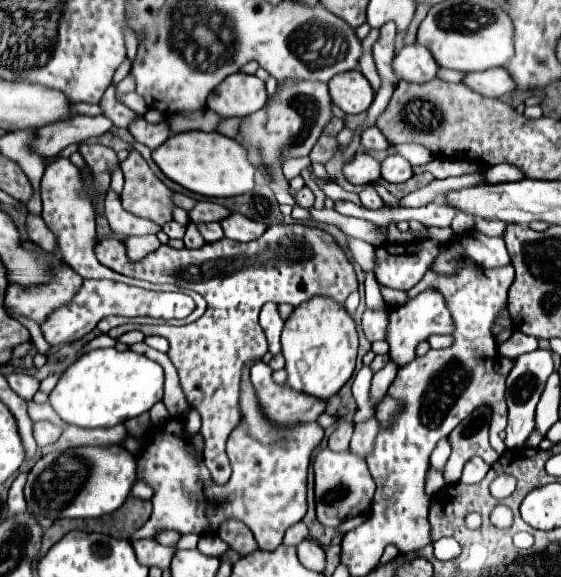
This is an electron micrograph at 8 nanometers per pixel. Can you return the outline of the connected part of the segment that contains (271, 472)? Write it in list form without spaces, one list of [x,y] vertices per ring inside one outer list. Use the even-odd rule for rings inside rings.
[[[249,388],[241,398],[245,398],[245,402],[241,402],[241,406],[245,406],[245,418],[227,442],[233,474],[225,486],[211,482],[202,457],[203,439],[197,434],[189,444],[185,438],[185,422],[171,418],[153,428],[149,434],[149,446],[137,458],[139,478],[149,482],[155,490],[151,498],[153,514],[139,530],[131,534],[131,540],[153,538],[159,528],[171,528],[181,534],[209,534],[217,532],[221,522],[237,518],[249,526],[261,550],[273,552],[277,546],[281,546],[285,530],[301,522],[307,512],[305,492],[309,460],[311,452],[323,438],[323,428],[313,422],[313,426],[301,426],[297,434],[289,434],[289,438],[277,438],[277,434],[269,434],[269,430],[261,426],[253,390]]]

